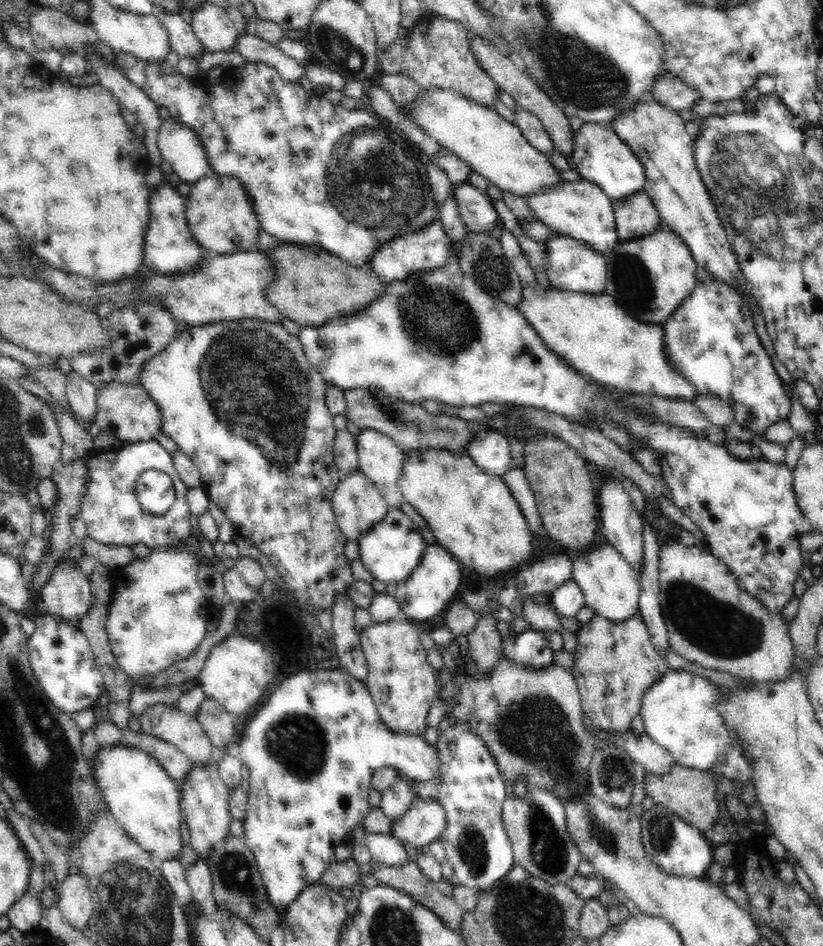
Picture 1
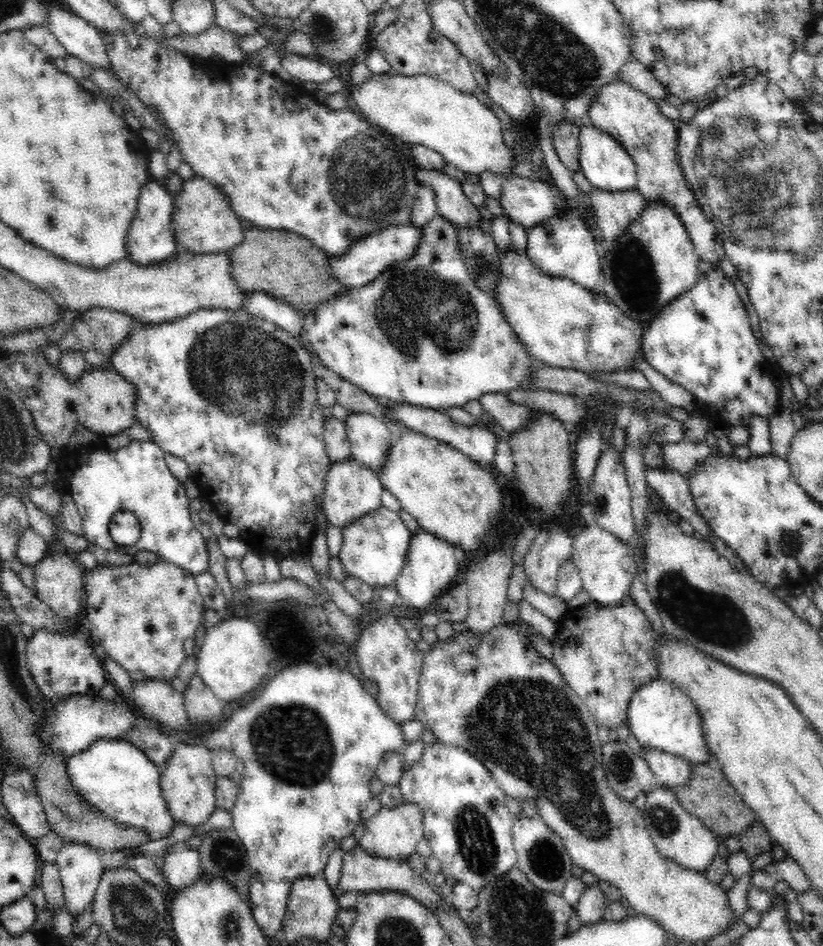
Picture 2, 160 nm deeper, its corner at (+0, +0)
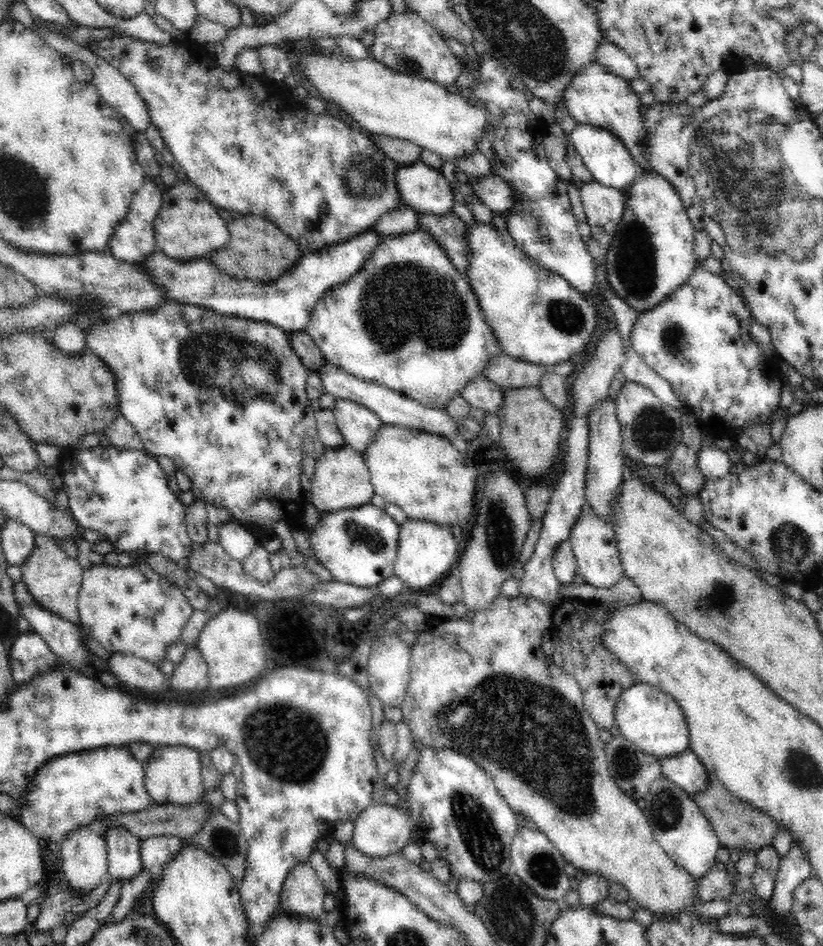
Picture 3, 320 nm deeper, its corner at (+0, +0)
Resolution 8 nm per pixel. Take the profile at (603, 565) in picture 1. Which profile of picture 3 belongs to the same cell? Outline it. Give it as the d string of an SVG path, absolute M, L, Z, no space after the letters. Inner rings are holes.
M590 504L582 506L577 519L572 525L569 536L574 556L576 558L577 570L580 572L584 582L599 590L613 587L625 576L625 566L622 565L620 555L620 544L617 544L617 535L610 523L602 520L590 507Z

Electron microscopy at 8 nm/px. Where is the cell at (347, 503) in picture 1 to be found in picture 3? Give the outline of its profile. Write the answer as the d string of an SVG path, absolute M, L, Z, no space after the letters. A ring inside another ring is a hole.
M347 444L342 446L340 451L326 451L316 464L310 484L309 503L323 514L336 514L342 510L365 507L370 504L375 494L371 486L370 470L366 467L362 454L356 453L354 448Z

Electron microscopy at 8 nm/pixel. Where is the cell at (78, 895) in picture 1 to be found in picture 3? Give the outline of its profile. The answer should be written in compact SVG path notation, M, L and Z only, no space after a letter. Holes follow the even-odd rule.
M92 824L71 831L59 842L60 871L77 892L90 892L107 871L107 844Z

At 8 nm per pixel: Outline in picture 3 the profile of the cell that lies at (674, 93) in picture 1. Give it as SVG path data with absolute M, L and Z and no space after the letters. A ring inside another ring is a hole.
M607 40L598 50L598 62L614 76L621 76L627 82L640 79L635 60L630 58L620 47Z

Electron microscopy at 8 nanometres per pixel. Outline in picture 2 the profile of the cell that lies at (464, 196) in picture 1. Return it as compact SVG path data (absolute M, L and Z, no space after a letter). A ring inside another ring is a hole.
M417 168L416 179L420 186L429 186L435 192L437 214L452 225L462 228L478 228L481 212L462 192L460 181L443 172Z

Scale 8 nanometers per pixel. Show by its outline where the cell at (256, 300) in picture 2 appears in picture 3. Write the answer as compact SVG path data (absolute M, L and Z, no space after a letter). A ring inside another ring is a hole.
M368 230L331 248L305 253L288 274L268 283L232 278L220 272L208 258L183 262L158 251L148 256L142 265L152 277L156 277L158 285L164 285L166 293L172 297L174 303L204 305L223 315L268 322L286 333L294 334L304 331L317 300L321 299L326 291L352 279L384 237L387 235L378 234L377 230Z

